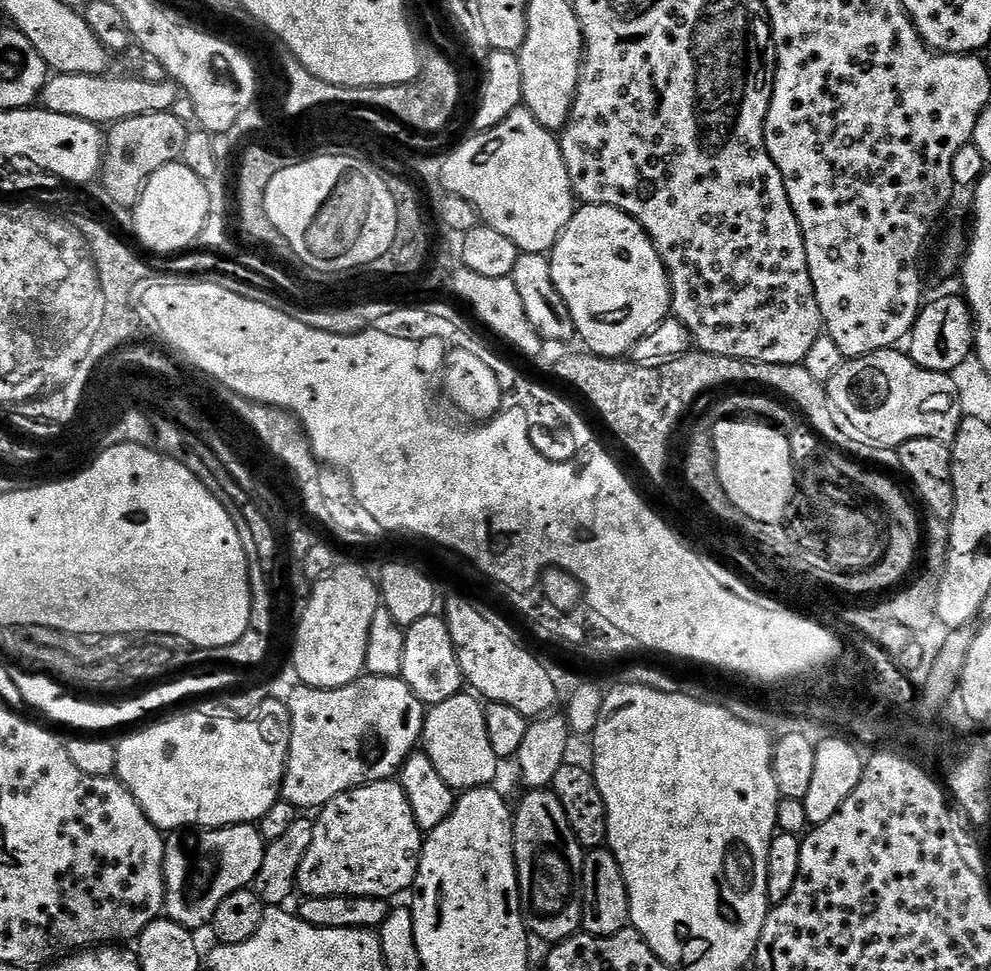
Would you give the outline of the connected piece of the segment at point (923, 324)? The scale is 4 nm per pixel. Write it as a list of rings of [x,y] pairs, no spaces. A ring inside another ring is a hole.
[[[963,295],[940,296],[937,300],[932,300],[923,305],[920,309],[920,315],[916,317],[916,324],[910,333],[910,355],[912,360],[918,366],[922,366],[931,372],[955,373],[955,368],[960,368],[967,362],[968,356],[974,352],[974,325],[972,322],[972,312],[968,308],[968,302]]]

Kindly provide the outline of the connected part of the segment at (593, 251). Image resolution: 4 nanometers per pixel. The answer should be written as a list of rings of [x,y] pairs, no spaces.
[[[601,204],[577,207],[566,230],[552,248],[550,259],[554,286],[558,286],[558,294],[566,298],[566,306],[570,306],[570,314],[574,317],[576,335],[581,341],[584,339],[583,347],[592,355],[627,357],[638,341],[646,338],[646,334],[650,334],[663,320],[669,319],[672,287],[668,281],[668,271],[654,242],[630,214]]]

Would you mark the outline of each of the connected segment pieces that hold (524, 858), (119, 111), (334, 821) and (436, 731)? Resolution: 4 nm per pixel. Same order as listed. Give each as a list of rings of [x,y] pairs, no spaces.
[[[528,790],[523,793],[520,805],[515,805],[512,821],[512,843],[516,846],[516,877],[520,883],[520,912],[524,916],[524,927],[533,937],[548,940],[549,945],[568,940],[581,931],[582,906],[584,905],[585,849],[580,847],[570,822],[566,822],[566,810],[551,790]]]
[[[90,74],[53,75],[44,88],[42,106],[47,112],[82,118],[101,126],[111,126],[126,118],[138,118],[151,112],[170,112],[182,95],[179,84],[167,79],[143,80],[140,76],[91,76]]]
[[[399,779],[379,780],[373,784],[367,784],[361,788],[350,790],[346,794],[338,794],[329,804],[319,809],[314,820],[314,839],[310,842],[310,850],[306,850],[306,858],[302,858],[302,866],[298,870],[296,887],[305,897],[310,896],[379,896],[381,898],[393,898],[399,892],[407,893],[416,883],[416,875],[420,869],[420,853],[424,851],[425,833],[420,831],[414,818],[414,810],[406,798],[406,790],[400,785]]]
[[[461,692],[446,698],[446,702],[431,705],[424,718],[422,750],[430,758],[434,770],[438,770],[442,782],[457,794],[495,785],[496,775],[502,768],[502,761],[494,754],[494,746],[490,746],[484,709],[485,705],[473,693]]]

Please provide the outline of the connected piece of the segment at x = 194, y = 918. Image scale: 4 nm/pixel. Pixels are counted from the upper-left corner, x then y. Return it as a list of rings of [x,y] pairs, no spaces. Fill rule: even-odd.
[[[231,824],[229,828],[207,830],[177,830],[164,841],[164,912],[167,919],[178,922],[184,928],[207,929],[214,914],[230,894],[249,887],[255,881],[262,866],[266,841],[260,836],[256,824]]]

